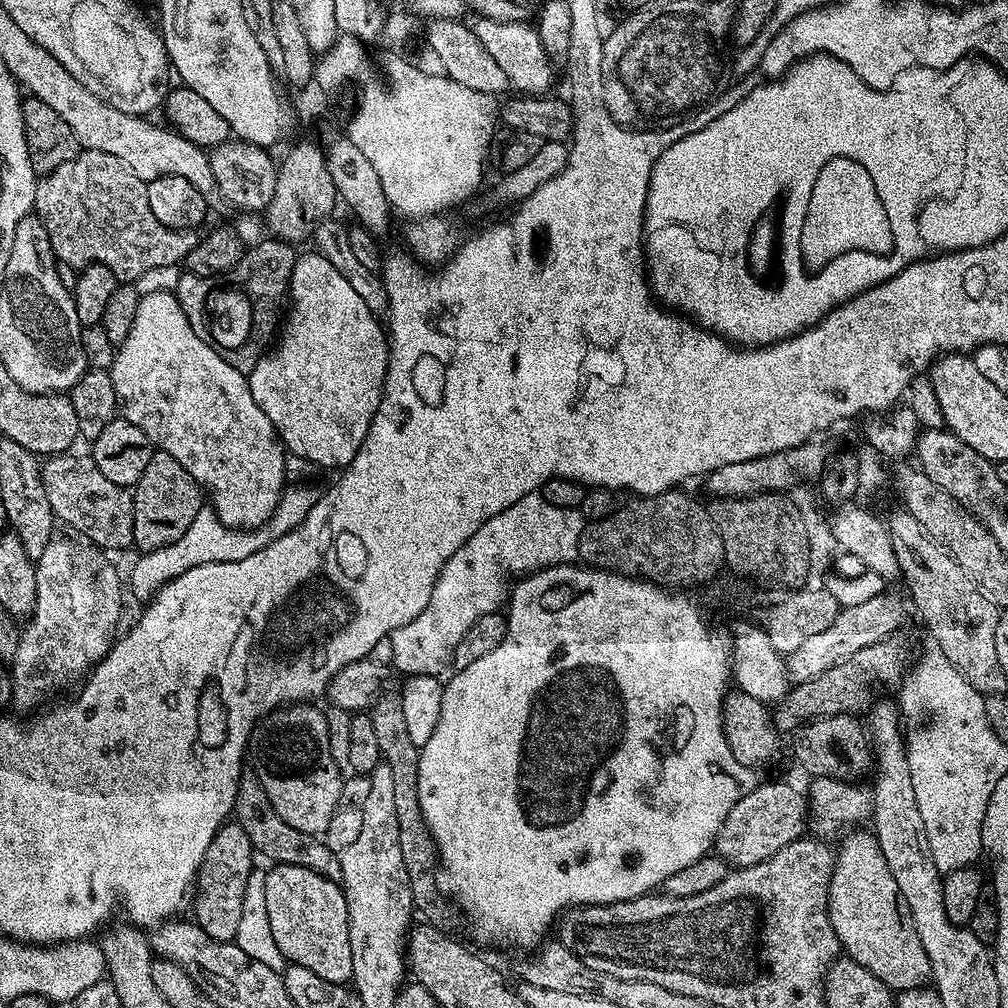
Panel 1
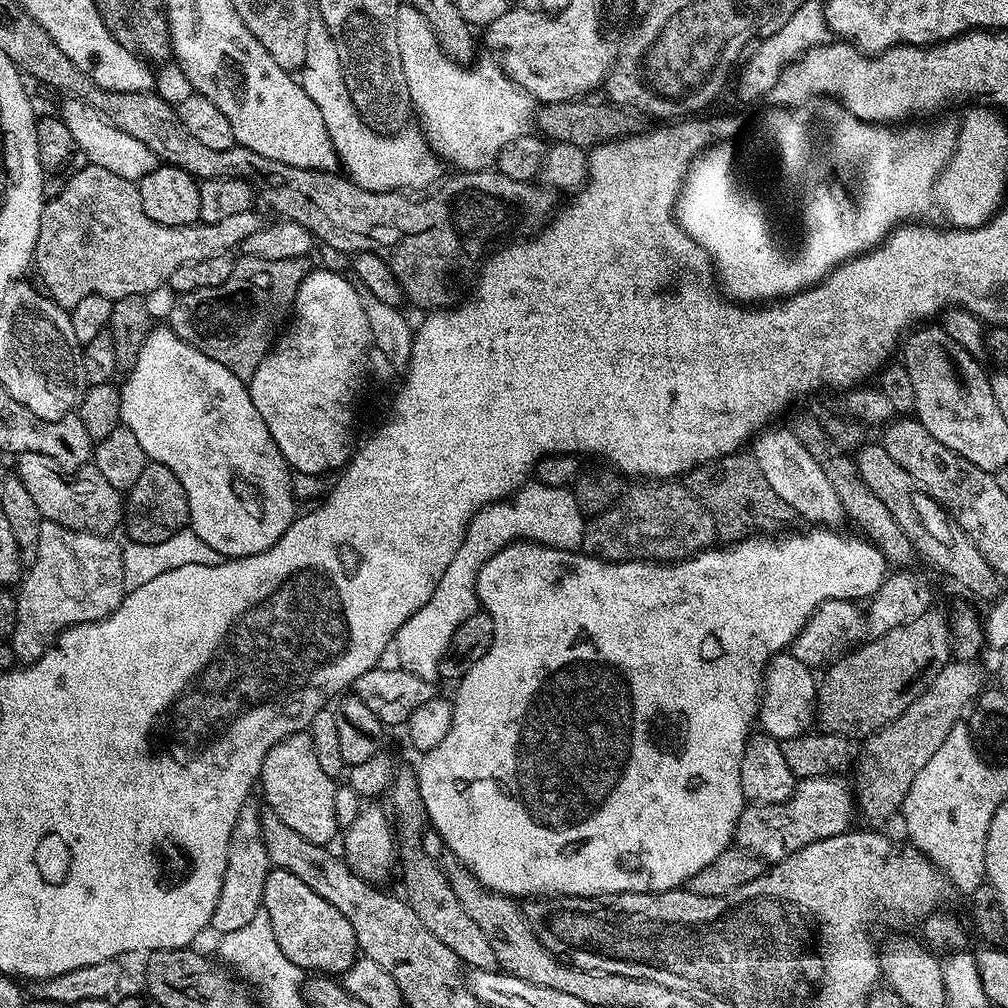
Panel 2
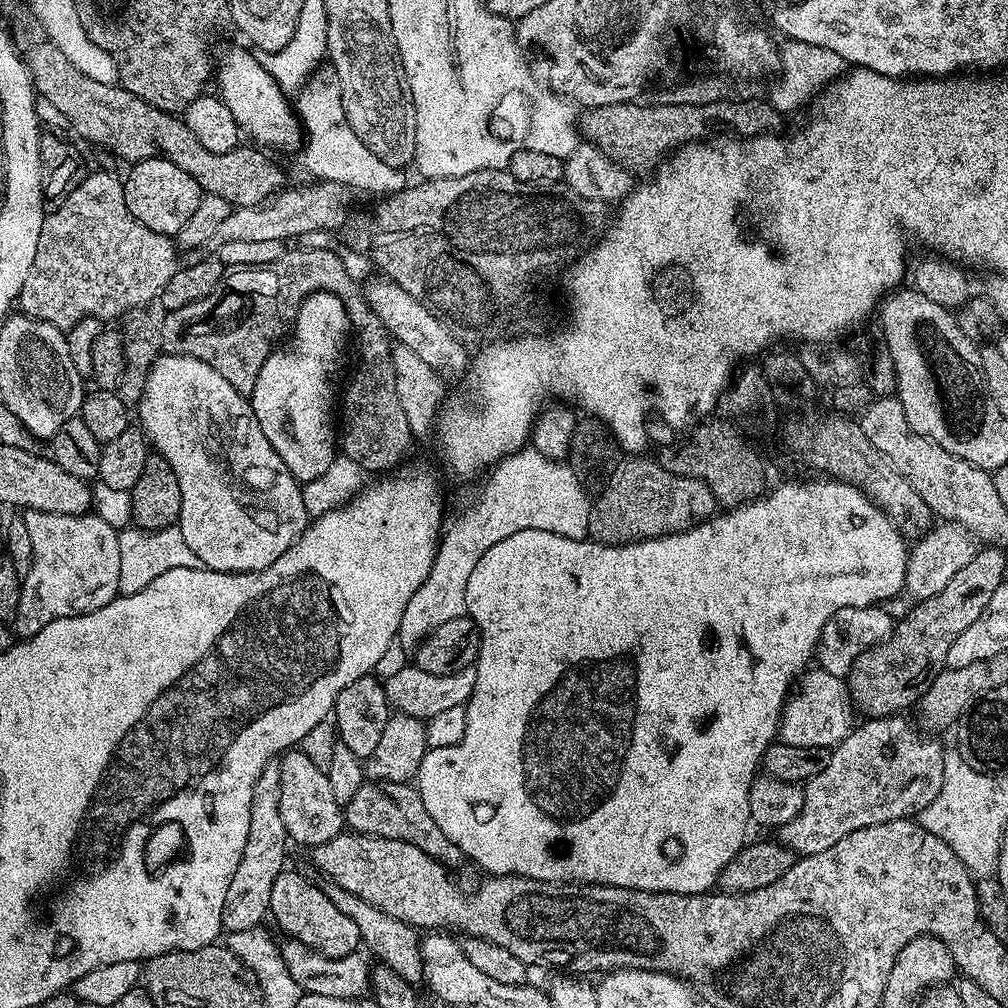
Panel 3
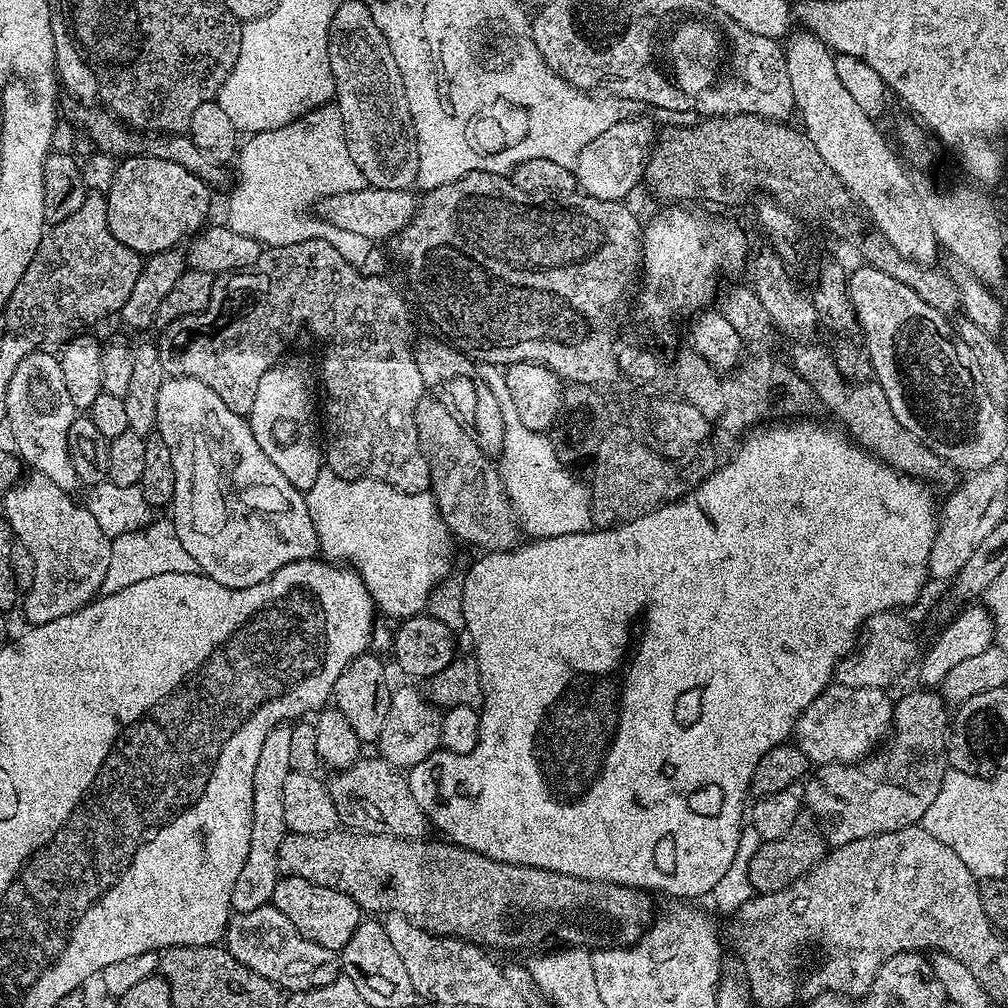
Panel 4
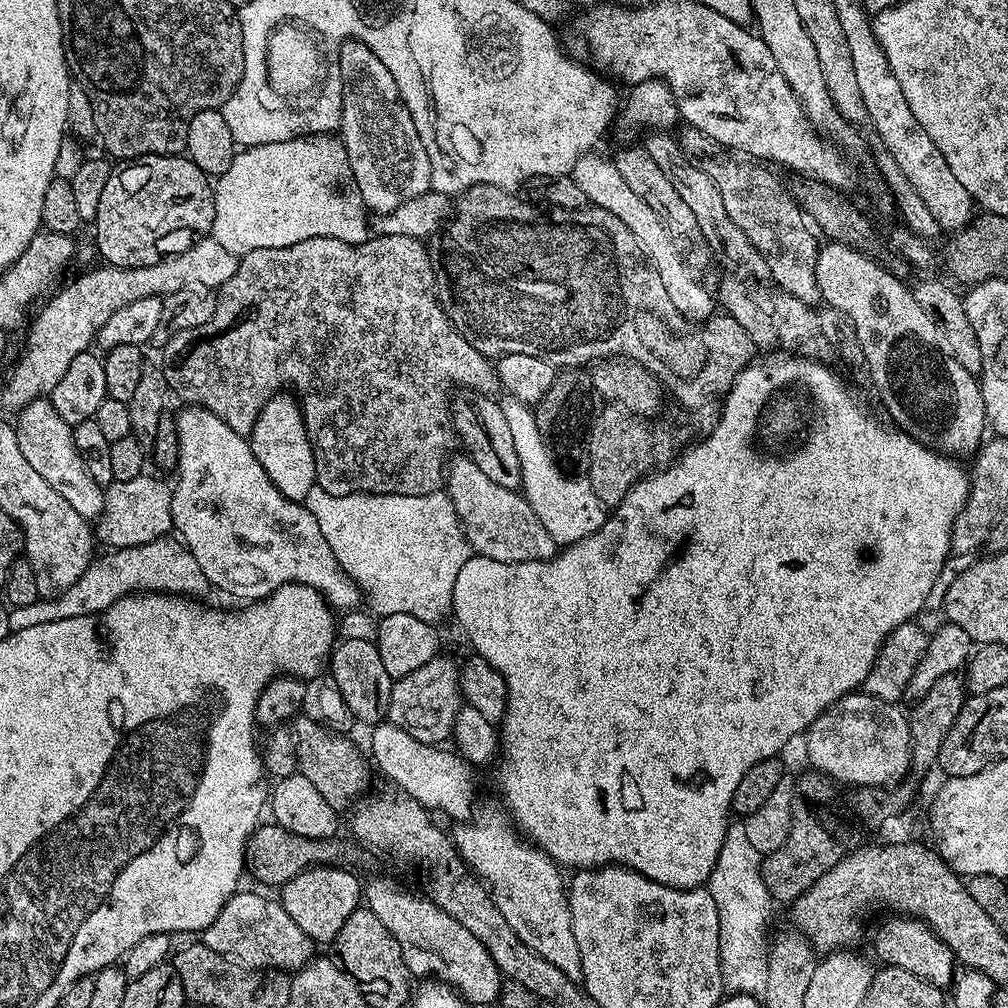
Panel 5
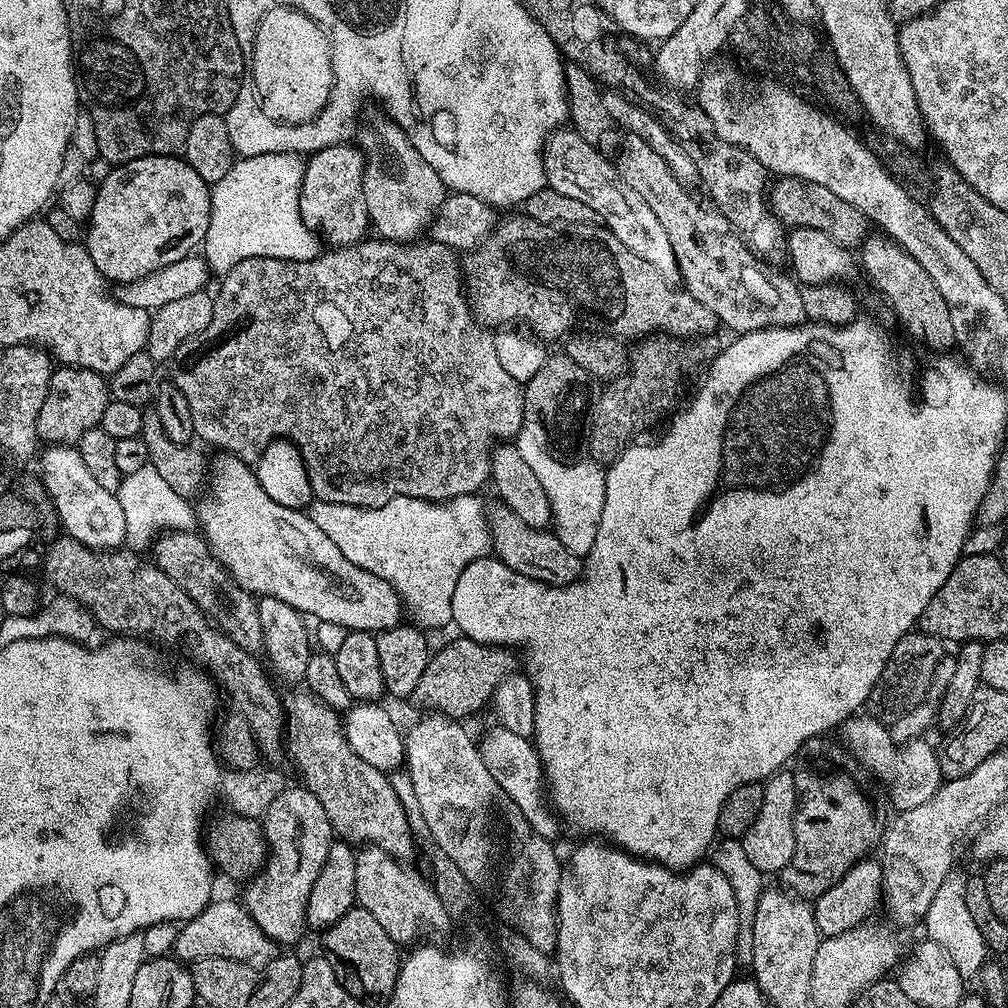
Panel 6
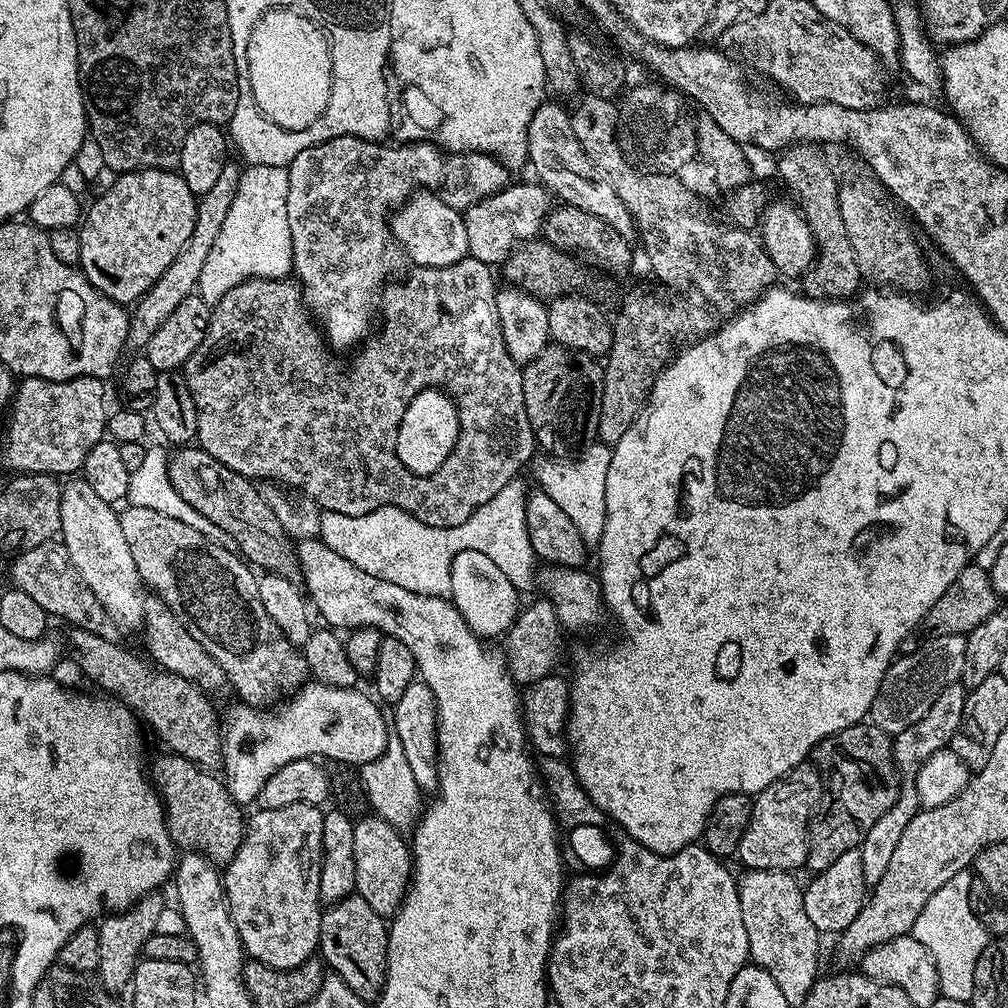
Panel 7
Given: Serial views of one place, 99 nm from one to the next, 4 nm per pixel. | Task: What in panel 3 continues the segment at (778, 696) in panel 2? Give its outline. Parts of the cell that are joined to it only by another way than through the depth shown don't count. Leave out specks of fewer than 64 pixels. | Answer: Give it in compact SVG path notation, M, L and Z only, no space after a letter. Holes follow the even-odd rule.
M812 666L799 677L794 691L784 701L778 740L795 748L831 750L852 733L857 720L845 677L826 674L826 670Z

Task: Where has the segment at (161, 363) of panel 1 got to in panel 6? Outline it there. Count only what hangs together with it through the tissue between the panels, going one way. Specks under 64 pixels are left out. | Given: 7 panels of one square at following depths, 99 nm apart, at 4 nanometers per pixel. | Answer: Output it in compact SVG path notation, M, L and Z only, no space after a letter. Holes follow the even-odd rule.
M227 454L217 457L210 464L210 475L206 480L208 493L194 504L194 511L200 536L238 586L257 598L278 596L308 618L320 612L326 623L337 624L340 630L375 634L401 623L402 601L390 582L378 578L378 574L370 570L362 570L362 566L354 566L354 562L350 562L350 558L346 558L346 554L342 554L342 550L338 550L338 546L318 530L307 511L278 506L278 502L262 490L251 463Z

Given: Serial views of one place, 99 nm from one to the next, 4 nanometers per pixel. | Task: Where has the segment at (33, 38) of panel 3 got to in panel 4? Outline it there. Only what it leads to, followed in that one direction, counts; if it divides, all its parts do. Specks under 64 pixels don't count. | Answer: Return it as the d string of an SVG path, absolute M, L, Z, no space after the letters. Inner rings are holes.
M84 110L80 120L84 123L89 138L96 143L94 145L95 151L104 152L107 156L117 158L127 158L133 154L139 154L141 156L162 158L166 162L178 162L178 166L190 170L190 174L202 178L205 184L216 190L219 190L227 182L228 176L224 173L225 169L206 154L202 154L202 150L198 150L198 146L194 146L191 136L187 134L141 134L129 128L127 124L121 124L107 110L99 110L100 112L88 111L92 110Z

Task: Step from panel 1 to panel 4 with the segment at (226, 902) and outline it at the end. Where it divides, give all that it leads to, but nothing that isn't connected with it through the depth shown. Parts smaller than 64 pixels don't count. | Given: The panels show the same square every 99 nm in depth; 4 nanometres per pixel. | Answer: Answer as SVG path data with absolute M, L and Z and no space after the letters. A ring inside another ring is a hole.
M291 723L276 724L263 739L261 753L255 758L254 774L251 775L254 790L252 791L253 822L251 830L250 852L246 862L243 863L242 871L234 884L231 894L232 909L235 913L249 913L251 910L260 909L271 903L274 887L280 877L277 866L278 848L282 838L287 836L285 826L286 816L283 813L285 802L283 801L283 787L286 778L293 771L290 764Z

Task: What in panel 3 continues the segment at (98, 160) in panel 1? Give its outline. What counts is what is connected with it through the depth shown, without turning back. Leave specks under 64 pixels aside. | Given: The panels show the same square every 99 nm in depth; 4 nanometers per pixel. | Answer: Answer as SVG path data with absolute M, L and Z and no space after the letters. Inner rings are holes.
M89 171L84 179L81 180L80 185L74 190L70 190L70 194L65 200L61 204L55 205L45 215L42 222L42 230L38 234L38 250L34 250L34 263L30 265L30 274L26 274L26 282L20 291L18 301L19 311L23 315L33 316L36 320L45 320L65 330L73 328L78 322L82 322L82 318L86 318L87 316L98 318L101 322L119 321L132 308L144 308L150 305L148 303L151 300L153 303L159 297L161 290L166 286L166 282L170 282L170 278L177 270L178 261L176 261L176 252L178 253L178 248L174 243L173 237L158 234L146 226L142 226L142 222L138 222L132 217L130 210L126 206L124 185L119 175L116 177L111 176L108 172ZM333 180L308 182L305 188L285 187L271 200L254 206L233 207L230 218L218 226L216 240L226 242L292 242L295 236L308 236L311 232L332 232L349 219L348 203L354 197L353 189Z

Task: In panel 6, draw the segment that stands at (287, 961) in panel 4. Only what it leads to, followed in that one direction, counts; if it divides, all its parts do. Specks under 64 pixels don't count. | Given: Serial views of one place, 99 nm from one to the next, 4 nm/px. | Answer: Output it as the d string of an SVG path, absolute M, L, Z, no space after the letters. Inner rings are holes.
M213 899L192 920L185 920L179 925L179 932L174 947L175 959L191 962L202 958L230 958L245 962L263 962L277 955L278 948L269 936L254 922L243 903L236 900Z

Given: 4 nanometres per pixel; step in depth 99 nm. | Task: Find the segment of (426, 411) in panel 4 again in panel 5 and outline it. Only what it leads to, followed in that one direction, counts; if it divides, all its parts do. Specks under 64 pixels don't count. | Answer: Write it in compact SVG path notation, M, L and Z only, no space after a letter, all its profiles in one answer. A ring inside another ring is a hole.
M467 454L453 455L446 465L446 491L452 500L454 510L458 514L464 536L468 539L468 547L475 555L494 558L494 562L534 562L535 560L551 560L558 551L556 539L538 522L538 514L530 506L530 502L515 488L498 486L489 478Z

